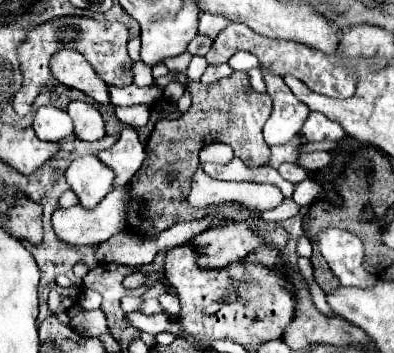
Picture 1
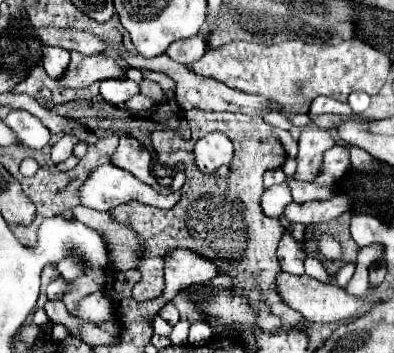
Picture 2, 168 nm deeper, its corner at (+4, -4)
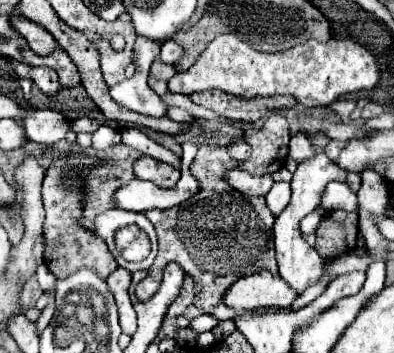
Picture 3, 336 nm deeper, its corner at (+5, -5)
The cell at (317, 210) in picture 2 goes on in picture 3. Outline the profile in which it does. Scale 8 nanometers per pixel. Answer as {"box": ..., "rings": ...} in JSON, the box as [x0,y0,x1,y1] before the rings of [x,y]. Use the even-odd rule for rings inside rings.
{"box":[300,209,322,235],"rings":[[[314,209],[310,215],[306,215],[306,217],[302,219],[302,223],[300,223],[300,231],[302,231],[304,235],[314,233],[314,231],[318,229],[320,221],[322,221],[322,211],[320,211],[320,209]]]}

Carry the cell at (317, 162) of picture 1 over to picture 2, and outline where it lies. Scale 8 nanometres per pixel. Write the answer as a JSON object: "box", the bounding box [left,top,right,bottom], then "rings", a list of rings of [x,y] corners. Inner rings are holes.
{"box":[315,146,349,186],"rings":[[[333,146],[331,150],[325,152],[323,158],[323,176],[317,178],[315,182],[321,186],[335,184],[347,170],[349,166],[349,150],[345,146]]]}

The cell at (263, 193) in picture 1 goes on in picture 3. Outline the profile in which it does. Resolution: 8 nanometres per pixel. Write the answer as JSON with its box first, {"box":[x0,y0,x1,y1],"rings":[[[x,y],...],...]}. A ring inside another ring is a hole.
{"box":[266,181,290,215],"rings":[[[286,181],[274,183],[272,189],[266,193],[266,205],[272,211],[272,215],[278,215],[280,211],[284,211],[288,201],[290,201],[290,183]]]}

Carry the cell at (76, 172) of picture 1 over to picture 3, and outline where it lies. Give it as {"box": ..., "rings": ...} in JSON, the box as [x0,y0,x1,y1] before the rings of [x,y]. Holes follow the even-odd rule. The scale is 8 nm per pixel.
{"box":[112,163,198,211],"rings":[[[182,163],[182,179],[174,189],[152,187],[152,181],[132,179],[130,183],[116,189],[112,203],[124,211],[148,211],[148,209],[170,209],[184,203],[188,197],[198,193],[198,181],[192,177],[186,163]]]}

